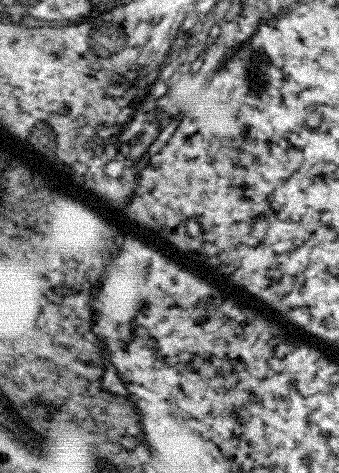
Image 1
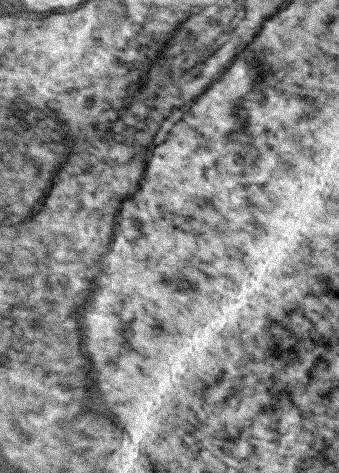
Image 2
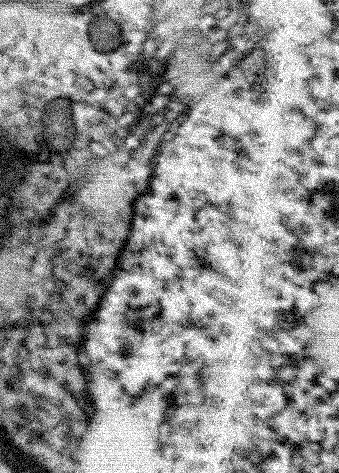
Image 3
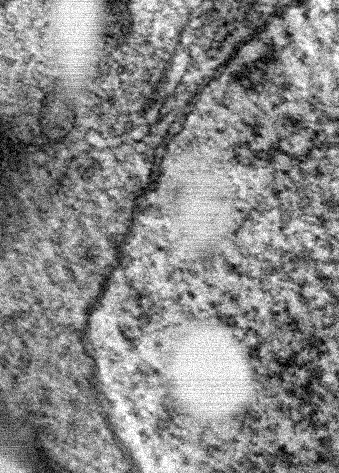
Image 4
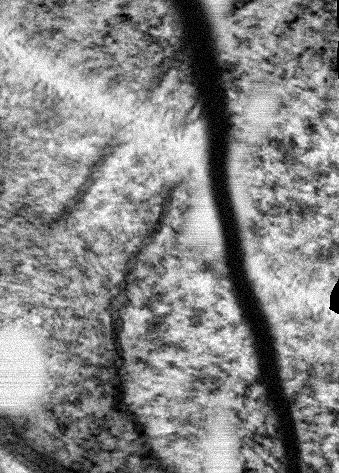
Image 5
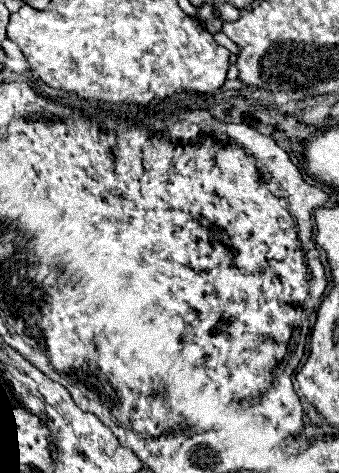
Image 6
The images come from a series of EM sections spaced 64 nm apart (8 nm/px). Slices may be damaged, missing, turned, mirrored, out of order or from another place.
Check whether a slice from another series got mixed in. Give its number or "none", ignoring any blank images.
6

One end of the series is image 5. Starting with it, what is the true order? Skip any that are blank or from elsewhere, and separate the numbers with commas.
5, 2, 1, 3, 4

